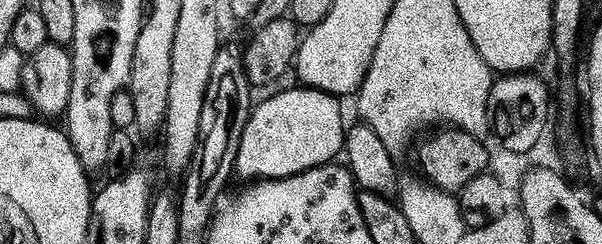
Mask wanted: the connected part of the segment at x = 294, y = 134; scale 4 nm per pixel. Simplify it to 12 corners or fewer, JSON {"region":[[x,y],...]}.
{"region":[[297,86],[251,109],[234,148],[244,182],[343,151],[341,101]]}

